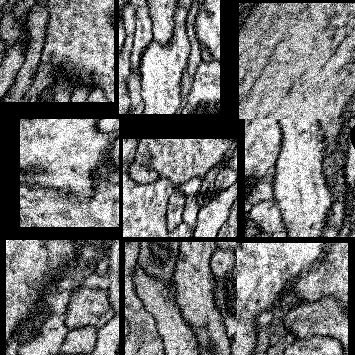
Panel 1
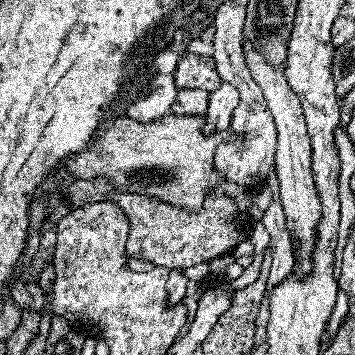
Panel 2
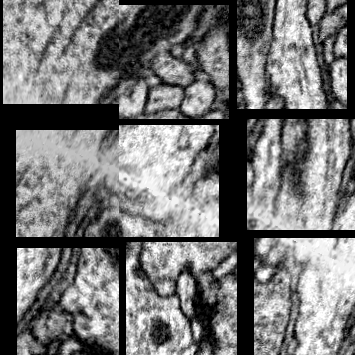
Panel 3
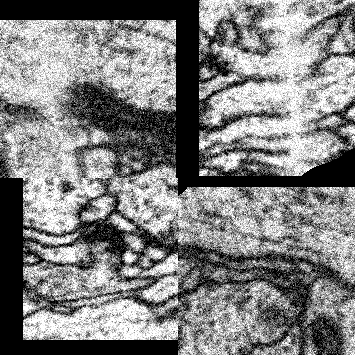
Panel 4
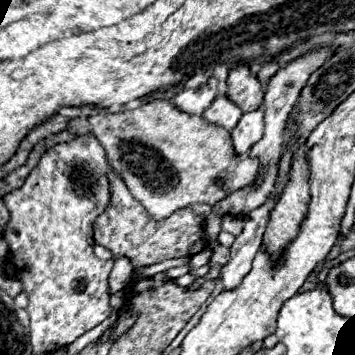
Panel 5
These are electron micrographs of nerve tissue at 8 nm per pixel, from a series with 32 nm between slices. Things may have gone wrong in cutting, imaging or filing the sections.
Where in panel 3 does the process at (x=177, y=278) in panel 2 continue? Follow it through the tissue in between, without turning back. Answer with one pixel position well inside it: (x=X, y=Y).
(x=187, y=289)

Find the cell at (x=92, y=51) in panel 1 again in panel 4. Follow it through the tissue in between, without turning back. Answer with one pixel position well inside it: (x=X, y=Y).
(x=216, y=327)

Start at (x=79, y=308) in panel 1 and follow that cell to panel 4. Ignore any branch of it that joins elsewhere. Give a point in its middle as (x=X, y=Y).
(x=102, y=165)

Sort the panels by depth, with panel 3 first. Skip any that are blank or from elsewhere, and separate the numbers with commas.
3, 5, 4, 2, 1

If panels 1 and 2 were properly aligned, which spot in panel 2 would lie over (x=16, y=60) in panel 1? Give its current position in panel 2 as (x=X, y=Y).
(x=31, y=315)

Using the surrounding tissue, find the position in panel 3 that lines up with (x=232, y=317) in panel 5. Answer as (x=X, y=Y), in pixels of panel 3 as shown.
(x=325, y=294)

